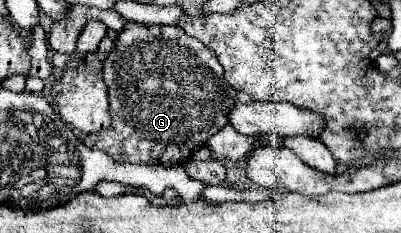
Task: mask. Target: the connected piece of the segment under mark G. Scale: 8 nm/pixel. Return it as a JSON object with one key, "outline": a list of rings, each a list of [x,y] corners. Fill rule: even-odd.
{"outline":[[[128,20],[124,30],[116,36],[116,50],[112,50],[102,64],[104,82],[108,86],[108,102],[112,124],[108,130],[88,134],[84,144],[106,152],[114,162],[130,164],[184,164],[206,140],[228,124],[228,114],[236,106],[238,90],[226,82],[224,68],[200,40],[182,32],[180,26],[138,24]]]}

